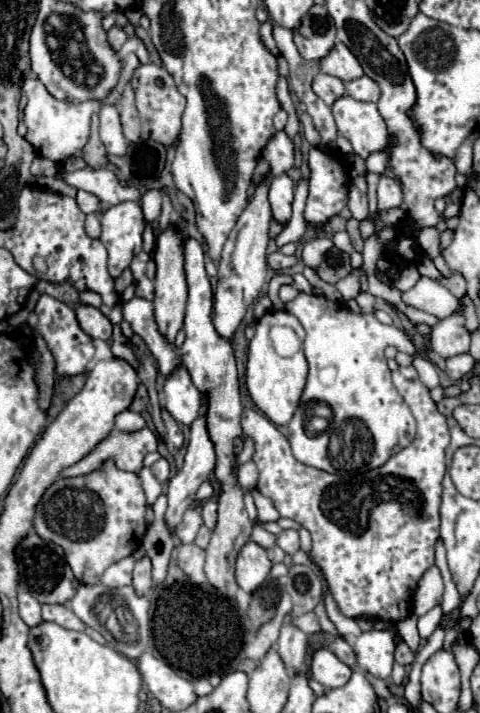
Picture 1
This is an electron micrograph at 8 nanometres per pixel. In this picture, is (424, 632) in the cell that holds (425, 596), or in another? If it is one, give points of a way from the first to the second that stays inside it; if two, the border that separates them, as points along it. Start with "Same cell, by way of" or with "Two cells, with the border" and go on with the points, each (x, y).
Two cells, with the border (418, 617), (424, 616), (427, 612), (429, 612), (429, 610), (432, 610), (436, 605), (440, 605)

